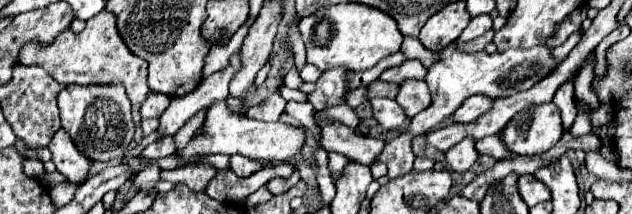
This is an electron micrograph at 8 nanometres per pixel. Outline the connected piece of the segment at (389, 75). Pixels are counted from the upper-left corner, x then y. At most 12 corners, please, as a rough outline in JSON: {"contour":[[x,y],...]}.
{"contour":[[417,59],[383,71],[379,79],[399,85],[425,79],[427,69]]}

